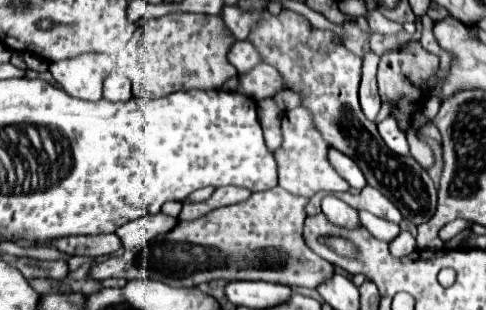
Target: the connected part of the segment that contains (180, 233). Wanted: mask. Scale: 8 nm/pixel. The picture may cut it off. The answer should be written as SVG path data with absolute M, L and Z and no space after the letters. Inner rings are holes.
M280 186L254 192L248 200L212 210L196 218L196 222L178 222L174 230L150 240L142 250L126 250L116 258L94 264L90 278L146 278L180 288L198 286L206 282L204 278L216 278L216 270L246 270L250 280L316 288L334 274L334 266L316 256L302 240L306 204L306 198L298 198ZM202 270L212 270L212 274L204 274Z

